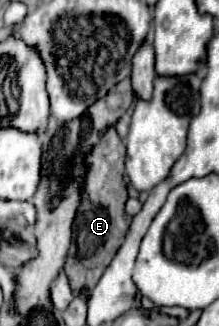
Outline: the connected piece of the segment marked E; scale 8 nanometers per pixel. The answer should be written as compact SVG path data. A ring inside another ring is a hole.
M111 127L101 137L99 145L89 155L89 173L87 183L83 189L83 201L77 211L75 223L73 223L73 243L65 261L65 273L71 281L73 291L81 289L93 289L97 281L101 279L103 271L119 251L119 247L125 241L125 235L129 231L129 219L125 213L125 201L127 201L127 183L125 183L125 143L119 139L117 131ZM69 265L75 265L73 271L69 271Z

